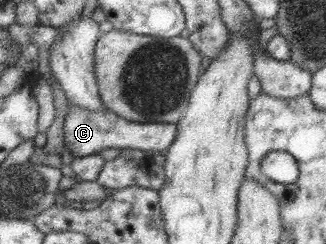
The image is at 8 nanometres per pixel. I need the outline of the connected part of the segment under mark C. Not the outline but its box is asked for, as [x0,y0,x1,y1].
[62,104,178,158]

